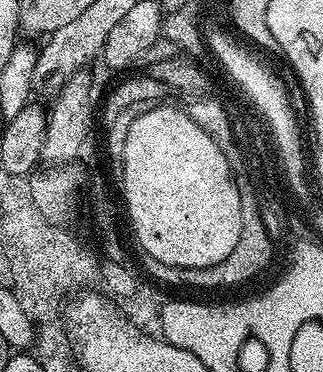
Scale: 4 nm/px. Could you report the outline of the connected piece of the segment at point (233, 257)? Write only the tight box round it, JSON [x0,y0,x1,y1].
[142,212,274,288]

